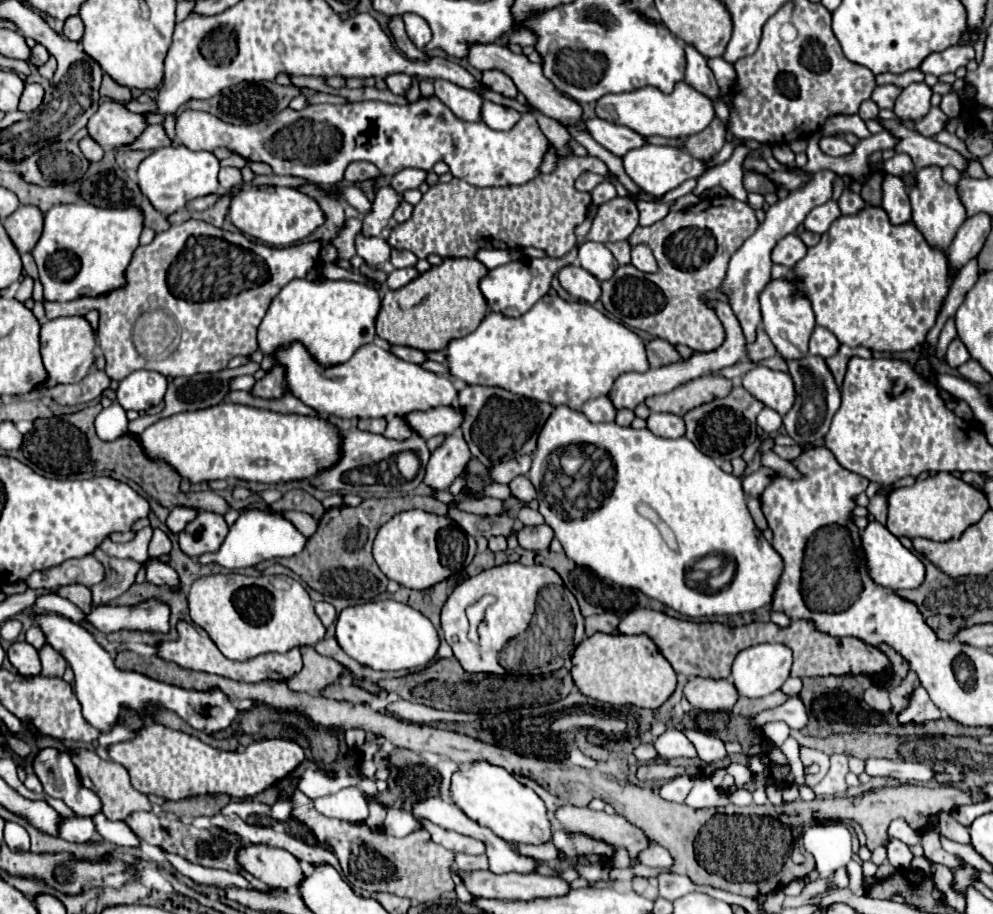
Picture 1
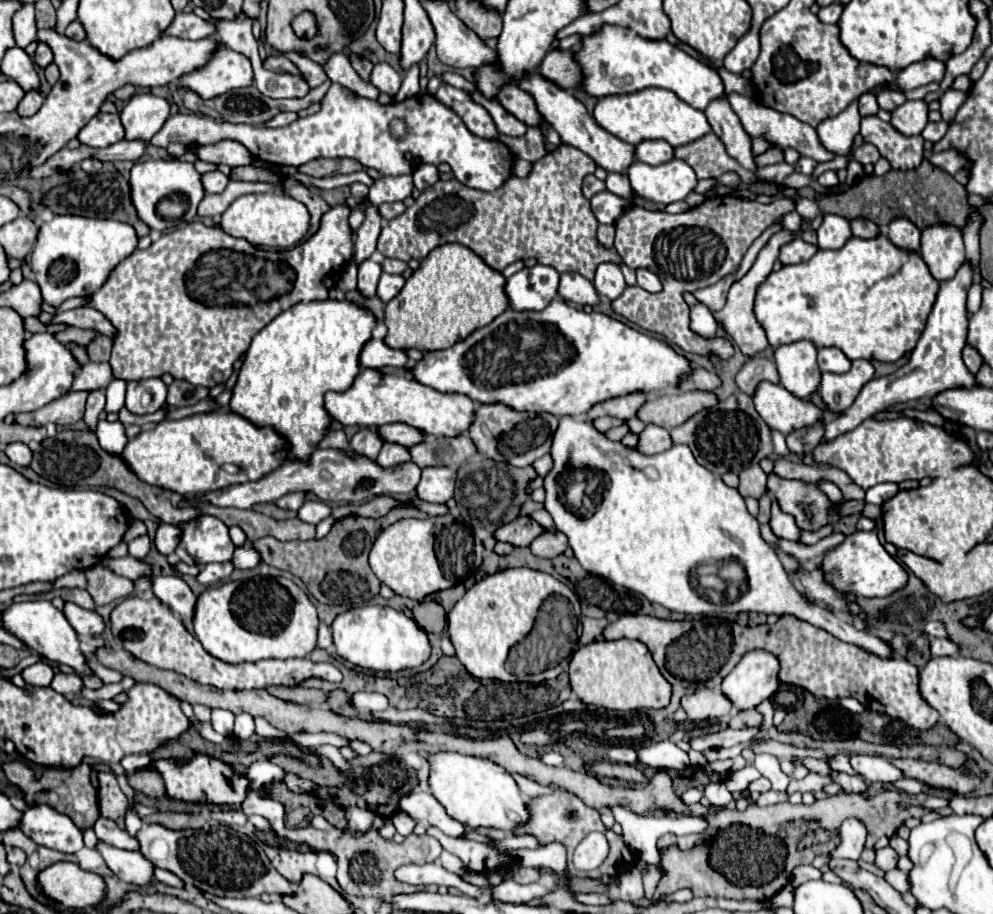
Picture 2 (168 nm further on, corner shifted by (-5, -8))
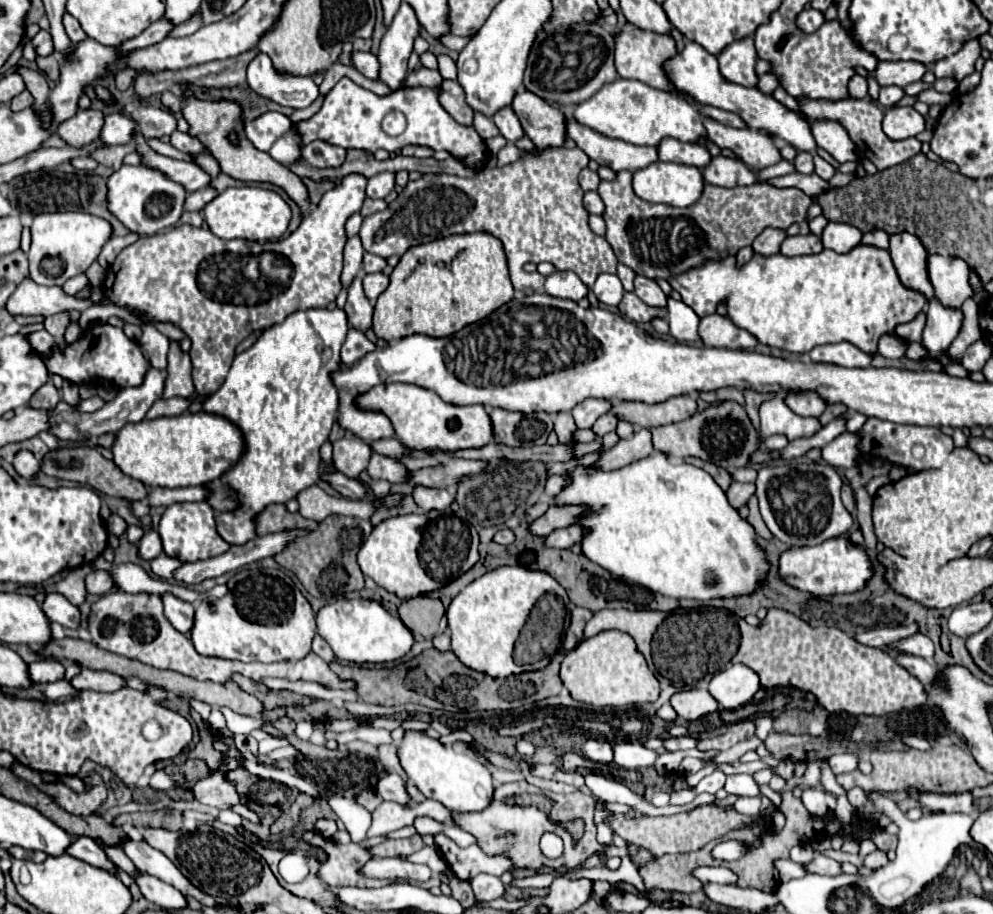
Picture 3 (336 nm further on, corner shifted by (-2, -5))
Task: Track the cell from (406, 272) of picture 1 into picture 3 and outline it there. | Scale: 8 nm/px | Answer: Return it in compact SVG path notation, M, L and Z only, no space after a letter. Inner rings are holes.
M370 273L364 277L364 293L370 301L376 301L386 289L390 279L384 273Z

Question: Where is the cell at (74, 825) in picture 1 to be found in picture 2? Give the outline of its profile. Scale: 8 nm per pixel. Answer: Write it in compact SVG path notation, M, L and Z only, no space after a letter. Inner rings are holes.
M105 842L97 844L97 850L101 852L101 856L105 858L107 866L127 884L145 888L153 882L153 870L155 866L145 860L145 856L141 856L141 852L127 852L127 850L119 850L113 848Z

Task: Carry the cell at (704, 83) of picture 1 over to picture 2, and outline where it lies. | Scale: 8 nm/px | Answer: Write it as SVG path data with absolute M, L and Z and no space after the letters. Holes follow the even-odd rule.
M717 98L713 100L707 110L705 116L711 124L711 130L721 138L721 142L725 144L727 154L739 162L743 168L751 170L753 174L757 172L757 166L753 162L753 150L751 150L751 136L743 130L737 114L733 112L733 108L729 106L727 98Z

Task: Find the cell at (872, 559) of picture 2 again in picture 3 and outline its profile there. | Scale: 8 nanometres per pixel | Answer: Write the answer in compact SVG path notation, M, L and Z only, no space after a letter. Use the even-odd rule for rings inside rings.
M848 537L828 539L814 547L794 547L780 555L780 577L802 591L814 595L842 595L856 593L866 587L872 579L874 569L870 565L870 557L862 545L848 541Z

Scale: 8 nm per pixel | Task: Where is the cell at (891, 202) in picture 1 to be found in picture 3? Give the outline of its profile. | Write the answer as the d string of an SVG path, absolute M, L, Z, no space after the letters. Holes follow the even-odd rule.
M896 233L890 235L890 247L888 247L894 267L898 271L898 277L902 279L902 283L910 289L916 289L920 293L924 293L928 299L934 297L932 285L928 281L928 273L926 273L926 249L922 245L922 241L918 241L918 237L914 237L912 233Z

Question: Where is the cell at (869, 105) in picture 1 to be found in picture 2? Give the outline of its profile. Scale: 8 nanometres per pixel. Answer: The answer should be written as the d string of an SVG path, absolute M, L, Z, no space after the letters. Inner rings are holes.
M865 92L859 96L859 114L861 116L871 116L871 114L877 114L879 106L877 106L877 100L875 100L875 94L871 92Z

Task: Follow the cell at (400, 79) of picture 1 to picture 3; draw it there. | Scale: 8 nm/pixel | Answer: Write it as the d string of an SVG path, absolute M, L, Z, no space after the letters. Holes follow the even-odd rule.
M354 51L352 63L354 63L354 67L356 67L364 77L368 77L368 79L378 79L378 75L380 75L380 63L378 63L378 57L376 57L376 55Z

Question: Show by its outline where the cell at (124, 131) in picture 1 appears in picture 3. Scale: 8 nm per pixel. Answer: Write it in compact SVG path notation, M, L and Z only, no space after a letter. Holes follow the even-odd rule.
M84 109L78 111L70 121L64 121L58 127L58 135L66 141L70 147L82 147L90 141L96 141L104 127L104 115L96 109Z

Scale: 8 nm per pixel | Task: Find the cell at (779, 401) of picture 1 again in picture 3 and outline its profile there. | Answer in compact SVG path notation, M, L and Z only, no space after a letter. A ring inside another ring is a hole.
M780 397L768 399L760 405L760 433L762 437L782 433L790 441L798 437L814 435L820 429L820 421L816 417L796 415Z

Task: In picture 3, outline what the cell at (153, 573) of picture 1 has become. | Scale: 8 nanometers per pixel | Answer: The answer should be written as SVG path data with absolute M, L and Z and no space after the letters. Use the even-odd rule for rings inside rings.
M164 593L162 601L164 601L166 619L180 633L188 633L192 629L192 625L194 625L194 607L188 601L182 601L180 597L176 597L172 593Z

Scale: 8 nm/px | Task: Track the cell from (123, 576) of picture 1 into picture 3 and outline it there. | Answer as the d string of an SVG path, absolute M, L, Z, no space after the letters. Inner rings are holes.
M90 571L86 575L86 589L88 589L88 593L102 597L102 595L110 593L112 589L116 589L116 583L108 571Z

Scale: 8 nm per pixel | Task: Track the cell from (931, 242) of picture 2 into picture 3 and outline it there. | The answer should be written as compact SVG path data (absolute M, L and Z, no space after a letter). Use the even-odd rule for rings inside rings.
M928 255L928 279L942 305L962 305L972 295L968 285L968 263L950 255Z

